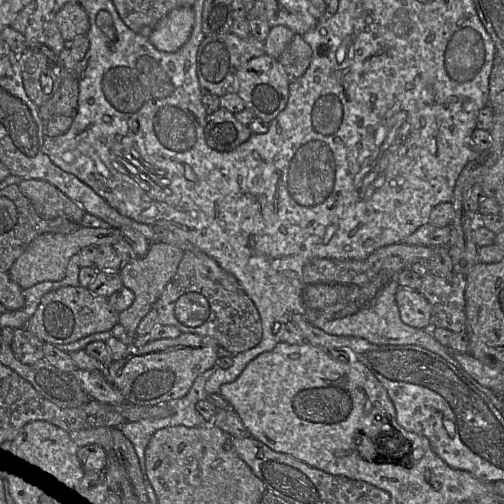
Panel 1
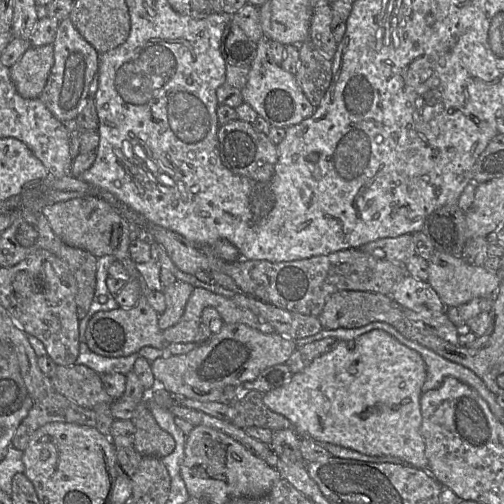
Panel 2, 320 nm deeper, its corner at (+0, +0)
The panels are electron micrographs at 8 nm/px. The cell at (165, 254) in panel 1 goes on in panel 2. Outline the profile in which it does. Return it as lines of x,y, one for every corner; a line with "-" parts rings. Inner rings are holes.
180,280
163,287
166,309
159,316
158,325
160,329
165,330
178,323
193,290
194,286

